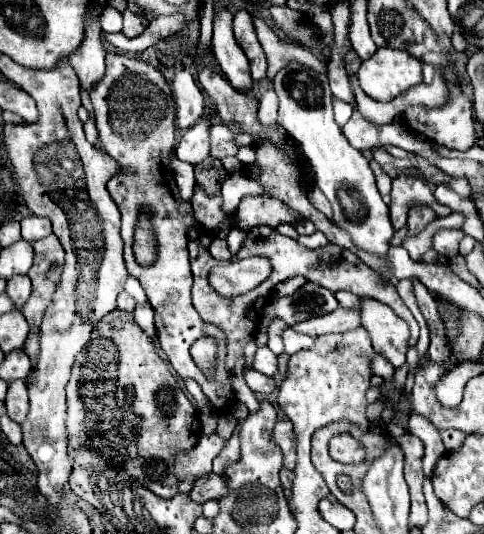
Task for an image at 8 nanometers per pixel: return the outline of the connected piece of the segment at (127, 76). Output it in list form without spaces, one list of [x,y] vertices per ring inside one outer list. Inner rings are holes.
[[[106,54],[106,74],[90,92],[90,100],[94,106],[96,128],[100,132],[100,144],[118,164],[120,172],[108,182],[108,192],[122,214],[122,238],[124,238],[124,260],[128,274],[138,278],[148,300],[156,312],[154,320],[160,324],[158,342],[162,352],[166,354],[172,368],[182,378],[194,378],[202,392],[210,398],[216,410],[226,408],[230,412],[236,404],[230,374],[225,367],[226,348],[224,334],[218,332],[216,326],[202,322],[200,314],[194,310],[190,302],[192,288],[192,272],[188,260],[188,236],[186,230],[192,222],[192,206],[178,198],[178,186],[174,176],[166,168],[168,154],[176,142],[176,126],[174,126],[174,98],[166,78],[148,62]],[[142,212],[150,214],[150,222],[154,226],[156,236],[156,260],[150,266],[142,266],[134,258],[134,232]],[[202,336],[212,336],[218,340],[218,350],[213,376],[206,376],[194,358],[190,356],[190,344]]]

